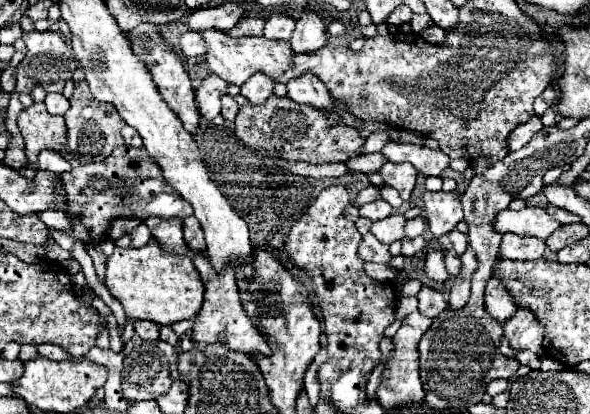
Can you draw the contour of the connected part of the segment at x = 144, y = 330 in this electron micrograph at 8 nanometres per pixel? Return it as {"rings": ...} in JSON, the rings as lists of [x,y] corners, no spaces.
{"rings":[[[139,320],[135,322],[135,332],[141,340],[159,340],[159,324]]]}

